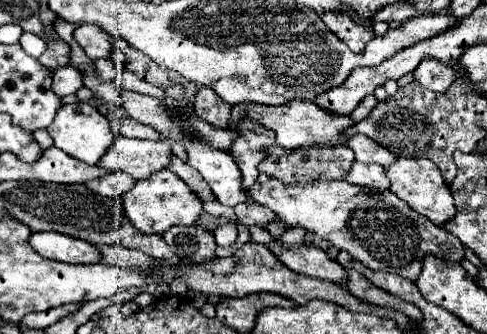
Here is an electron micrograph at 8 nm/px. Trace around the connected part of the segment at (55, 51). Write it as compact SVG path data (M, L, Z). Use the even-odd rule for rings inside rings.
M59 39L59 43L55 43L55 47L47 45L47 51L39 57L39 63L49 69L57 69L61 65L67 65L67 55L69 55L69 45Z

